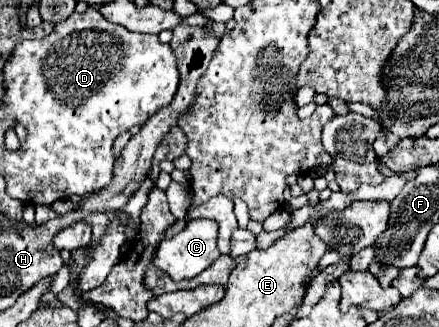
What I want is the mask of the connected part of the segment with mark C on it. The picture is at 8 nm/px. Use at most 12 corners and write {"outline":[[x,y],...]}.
{"outline":[[191,220],[161,240],[153,266],[173,282],[219,258],[217,224]]}

